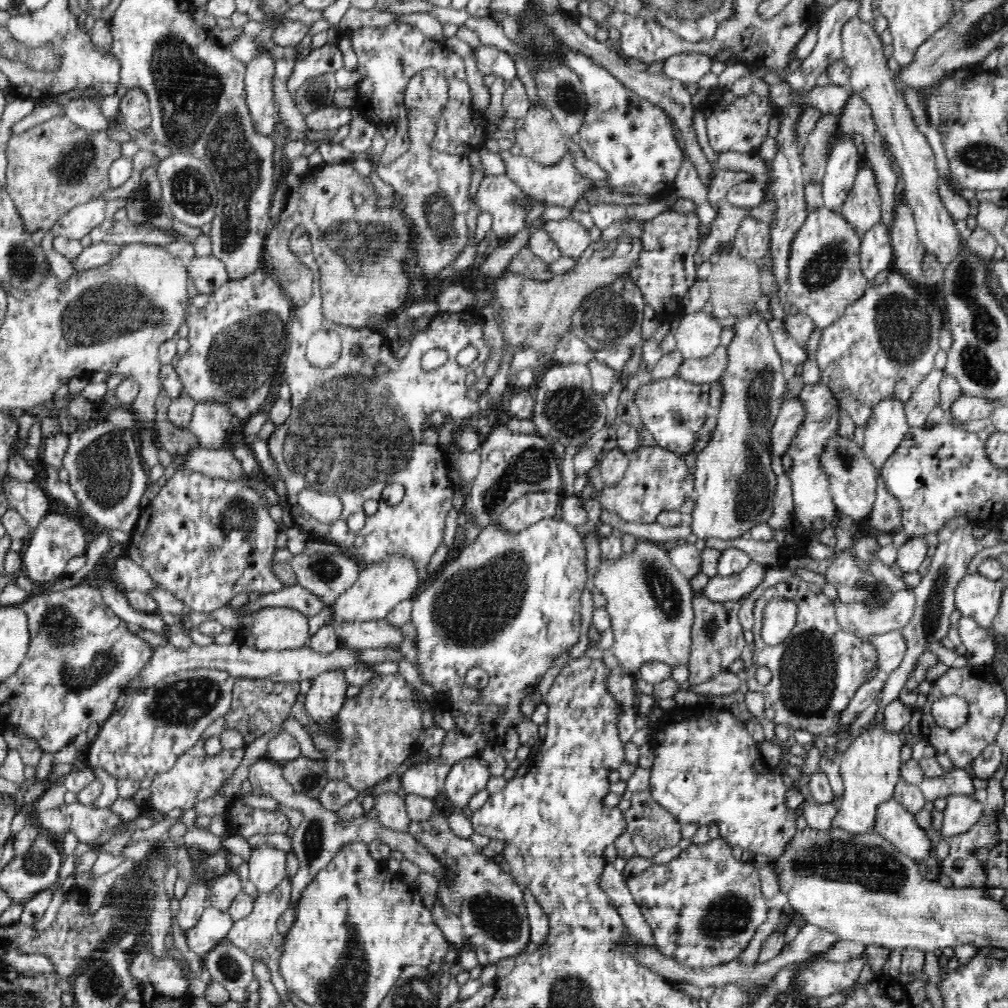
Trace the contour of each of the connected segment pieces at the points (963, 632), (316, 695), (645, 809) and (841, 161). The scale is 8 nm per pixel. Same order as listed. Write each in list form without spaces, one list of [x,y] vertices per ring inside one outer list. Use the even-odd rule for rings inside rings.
[[[962,616],[958,622],[958,633],[961,641],[968,649],[966,660],[973,665],[988,665],[994,658],[997,642],[990,635],[990,630],[984,629],[968,616]]]
[[[342,667],[327,669],[312,678],[310,691],[305,696],[304,710],[307,710],[310,719],[317,720],[319,730],[326,732],[326,728],[330,728],[330,718],[340,712],[347,699],[348,685]]]
[[[649,790],[632,793],[629,800],[630,807],[623,812],[627,825],[625,832],[633,840],[638,856],[652,859],[659,850],[664,850],[664,848],[670,848],[678,844],[682,838],[681,825],[672,813],[668,812],[666,808],[662,807],[652,798]]]
[[[840,136],[833,142],[822,180],[822,197],[826,209],[841,213],[847,193],[854,184],[861,159],[858,148],[848,136]]]

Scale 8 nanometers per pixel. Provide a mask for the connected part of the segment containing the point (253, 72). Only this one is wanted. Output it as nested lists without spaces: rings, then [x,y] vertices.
[[[262,50],[262,54],[252,57],[246,62],[246,86],[247,106],[257,126],[258,132],[270,137],[276,124],[279,122],[278,102],[274,97],[274,60],[268,52]]]

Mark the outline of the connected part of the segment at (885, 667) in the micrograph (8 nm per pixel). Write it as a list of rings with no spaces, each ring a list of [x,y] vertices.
[[[900,631],[876,635],[871,643],[877,652],[880,674],[887,677],[900,667],[907,649],[905,638]]]

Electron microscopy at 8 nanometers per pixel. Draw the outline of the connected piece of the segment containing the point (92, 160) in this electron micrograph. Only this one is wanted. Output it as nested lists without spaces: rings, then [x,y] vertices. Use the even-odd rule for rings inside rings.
[[[64,114],[42,122],[22,134],[12,135],[6,146],[5,184],[7,193],[14,202],[20,219],[23,220],[23,230],[26,234],[32,234],[40,229],[48,230],[72,208],[102,198],[102,194],[111,187],[110,165],[120,157],[122,157],[120,142],[112,140],[106,131],[91,134],[74,125]]]

